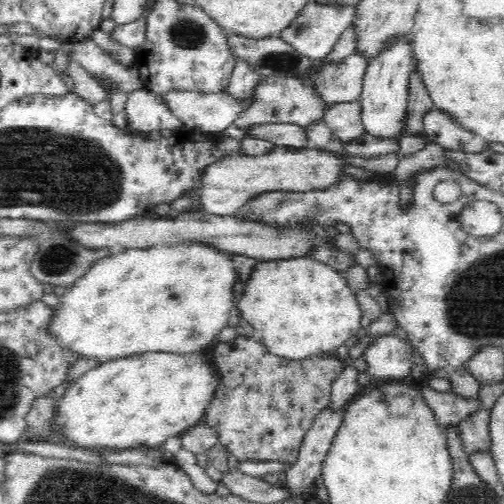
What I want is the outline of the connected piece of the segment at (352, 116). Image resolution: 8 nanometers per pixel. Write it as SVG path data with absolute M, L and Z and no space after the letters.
M357 102L332 104L324 110L321 118L342 143L351 142L363 135L358 109Z

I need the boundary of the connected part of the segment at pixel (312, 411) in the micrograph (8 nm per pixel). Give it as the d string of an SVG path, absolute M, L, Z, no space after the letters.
M236 336L227 343L217 342L209 352L219 376L220 386L205 412L203 424L218 430L219 442L241 462L248 459L282 460L292 464L313 421L330 405L331 384L345 370L345 360L335 355L287 359L270 353L257 337Z

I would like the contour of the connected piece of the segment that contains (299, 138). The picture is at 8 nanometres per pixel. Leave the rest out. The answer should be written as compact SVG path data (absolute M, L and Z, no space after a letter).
M264 124L248 127L246 131L250 136L270 141L281 147L301 149L310 147L305 127L297 124Z

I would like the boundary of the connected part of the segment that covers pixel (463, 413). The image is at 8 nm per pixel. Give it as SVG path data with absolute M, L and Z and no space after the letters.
M423 387L420 391L442 428L458 425L462 420L468 420L472 414L484 409L478 398L466 398L454 392L436 391L430 387Z

